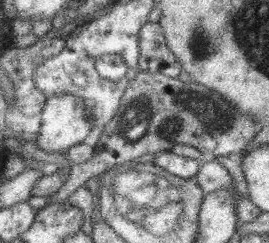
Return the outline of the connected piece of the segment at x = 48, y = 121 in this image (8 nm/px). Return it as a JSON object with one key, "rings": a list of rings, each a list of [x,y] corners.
{"rings":[[[60,94],[49,98],[48,105],[42,114],[42,126],[40,133],[35,136],[41,149],[45,151],[60,151],[68,153],[80,143],[85,143],[86,139],[96,131],[94,121],[88,115],[88,104],[84,98],[76,96],[76,94]]]}

